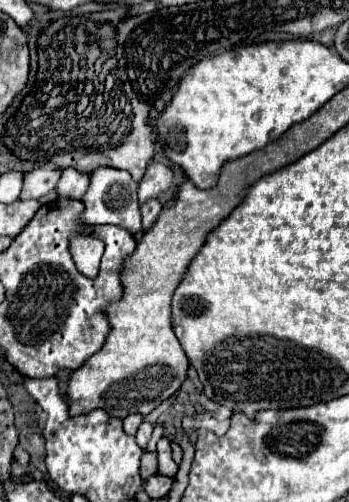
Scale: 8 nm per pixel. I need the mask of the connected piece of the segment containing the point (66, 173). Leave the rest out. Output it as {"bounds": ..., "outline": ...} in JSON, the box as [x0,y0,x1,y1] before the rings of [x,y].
{"bounds":[57,167,91,199],"outline":[[[73,167],[61,169],[61,179],[57,183],[57,197],[59,199],[81,199],[91,183],[89,173],[81,173]]]}

